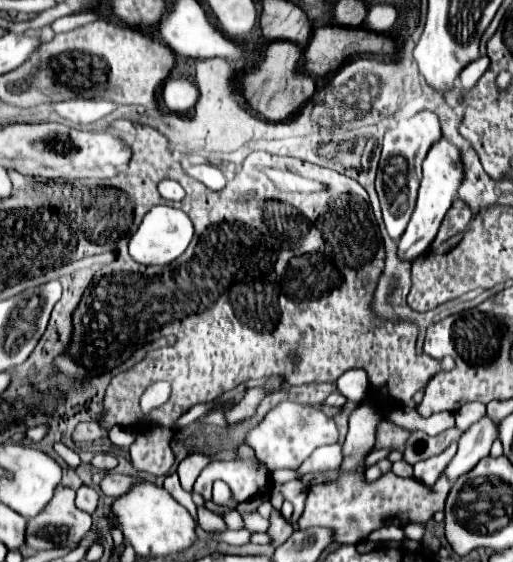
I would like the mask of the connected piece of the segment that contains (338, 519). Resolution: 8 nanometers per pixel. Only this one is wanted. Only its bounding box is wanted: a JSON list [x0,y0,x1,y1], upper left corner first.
[297,405,451,543]

